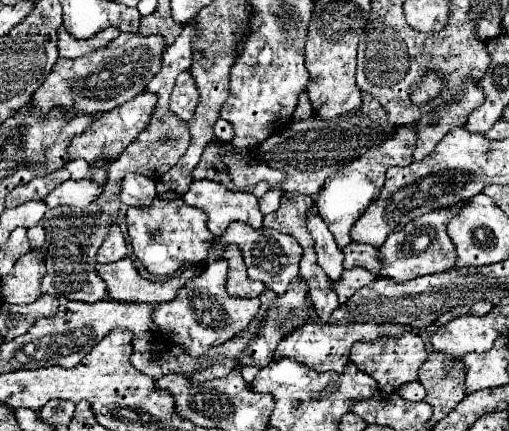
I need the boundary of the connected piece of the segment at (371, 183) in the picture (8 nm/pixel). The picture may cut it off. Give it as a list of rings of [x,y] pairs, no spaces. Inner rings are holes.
[[[398,127],[386,141],[382,141],[378,147],[372,147],[362,157],[350,161],[348,165],[340,167],[326,179],[322,189],[318,191],[316,207],[318,215],[322,215],[324,223],[328,225],[330,233],[334,235],[340,249],[344,249],[350,239],[350,229],[356,223],[356,219],[368,209],[368,205],[378,197],[382,185],[384,185],[384,173],[390,167],[406,167],[412,163],[412,153],[416,145],[416,133],[410,127]]]

